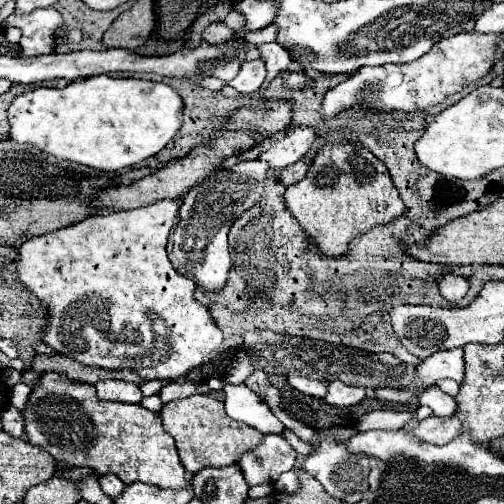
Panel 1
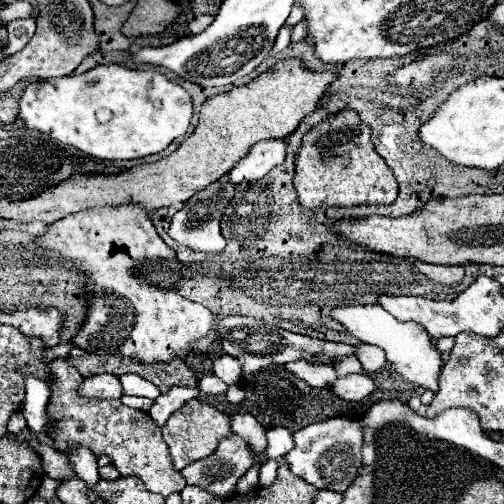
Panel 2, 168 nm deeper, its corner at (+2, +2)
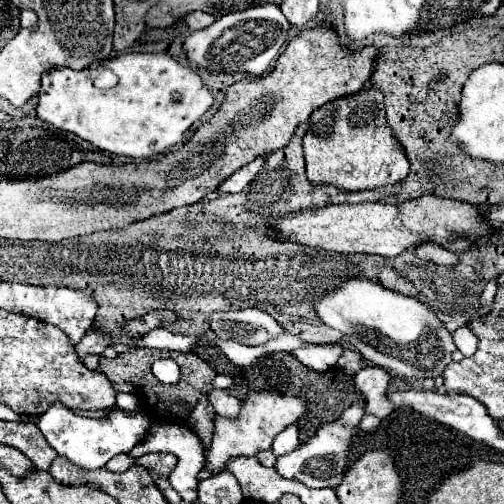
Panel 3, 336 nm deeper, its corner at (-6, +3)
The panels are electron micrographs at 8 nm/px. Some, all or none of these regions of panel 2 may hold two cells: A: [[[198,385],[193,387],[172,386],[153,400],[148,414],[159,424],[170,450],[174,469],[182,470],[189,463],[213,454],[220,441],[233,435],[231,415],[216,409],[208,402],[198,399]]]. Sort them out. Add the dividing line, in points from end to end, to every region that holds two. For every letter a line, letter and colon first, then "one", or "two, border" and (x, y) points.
A: two, border (197, 397), (186, 401), (160, 426)

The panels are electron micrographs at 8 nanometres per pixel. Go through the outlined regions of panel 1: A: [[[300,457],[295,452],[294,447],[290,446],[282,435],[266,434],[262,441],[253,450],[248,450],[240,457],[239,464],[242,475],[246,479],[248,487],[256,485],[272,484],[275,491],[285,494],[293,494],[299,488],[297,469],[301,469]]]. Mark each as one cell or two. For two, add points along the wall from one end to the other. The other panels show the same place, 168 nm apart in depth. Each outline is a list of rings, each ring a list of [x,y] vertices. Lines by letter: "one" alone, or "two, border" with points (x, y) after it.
A: two, border (299, 461), (293, 468), (284, 471), (273, 484)

